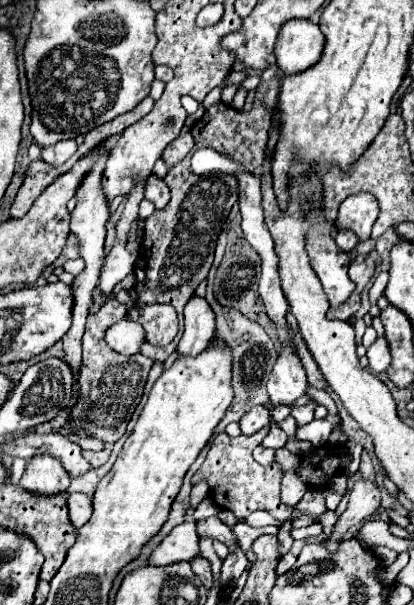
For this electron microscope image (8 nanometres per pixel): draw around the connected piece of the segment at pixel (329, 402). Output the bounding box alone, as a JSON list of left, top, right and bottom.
[310,386,338,415]

